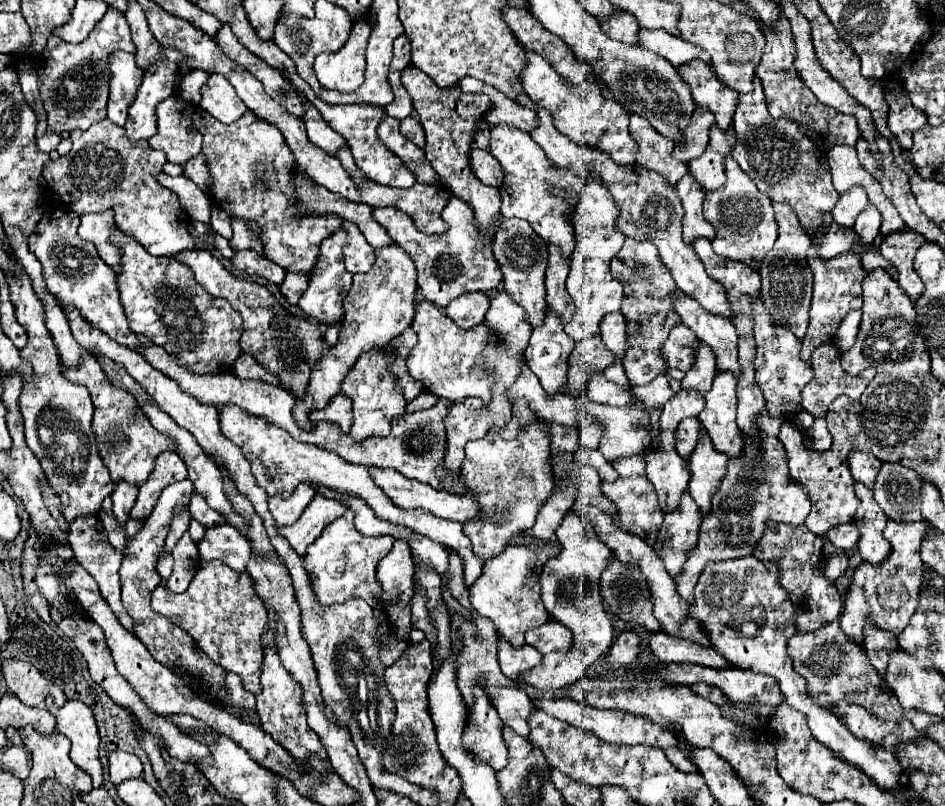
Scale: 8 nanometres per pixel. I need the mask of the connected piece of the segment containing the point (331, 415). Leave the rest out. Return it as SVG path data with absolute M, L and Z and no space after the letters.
M337 394L331 398L331 402L325 408L317 408L309 412L309 420L319 422L339 422L339 426L343 426L343 430L351 428L351 414L353 414L353 404L351 398L345 394Z

